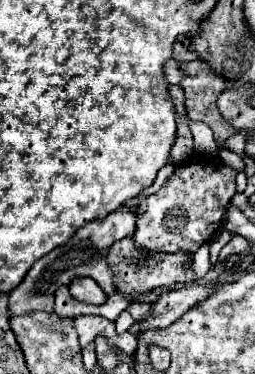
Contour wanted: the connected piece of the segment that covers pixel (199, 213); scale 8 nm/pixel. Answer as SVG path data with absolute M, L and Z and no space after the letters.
M221 163L179 164L161 190L143 200L143 216L139 216L139 230L133 236L135 244L151 252L185 250L187 254L195 254L201 244L207 244L223 228L225 208L235 194L237 170Z

